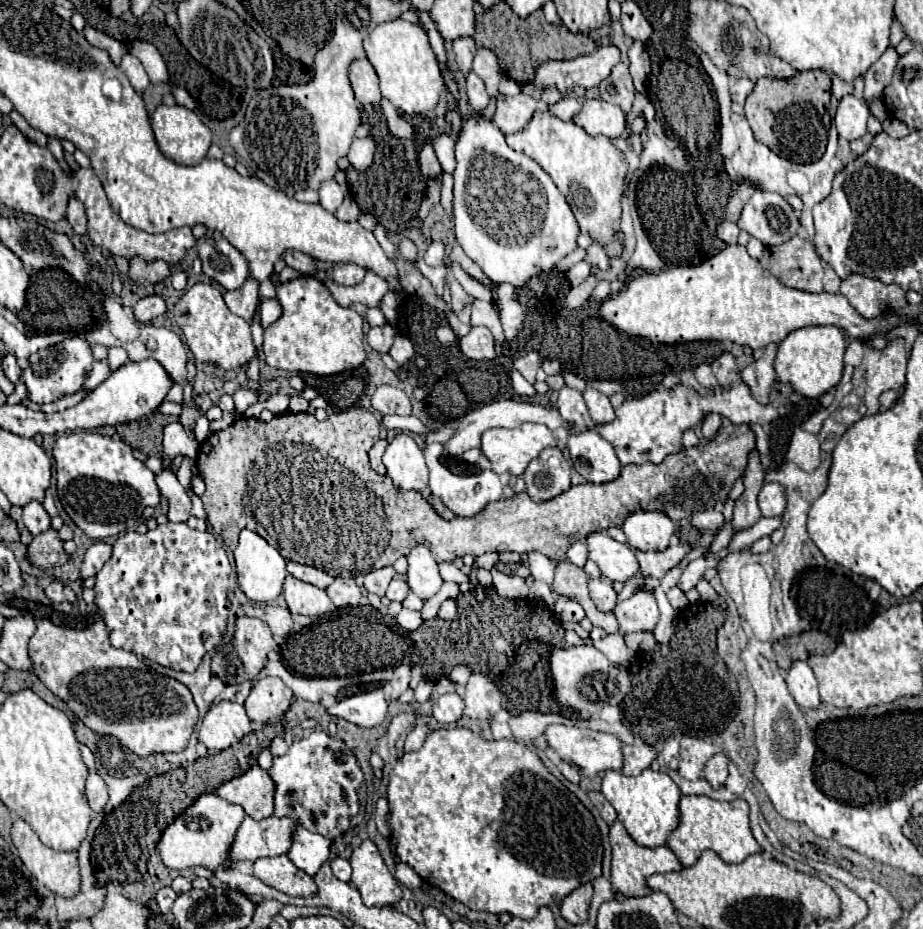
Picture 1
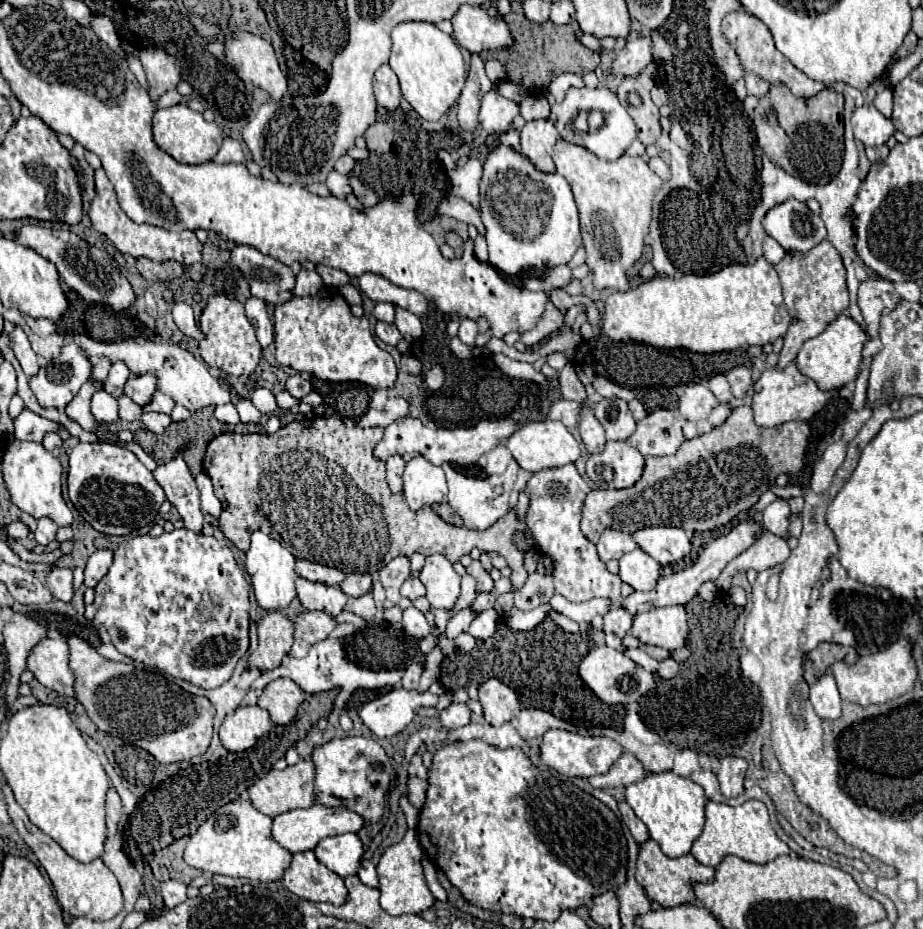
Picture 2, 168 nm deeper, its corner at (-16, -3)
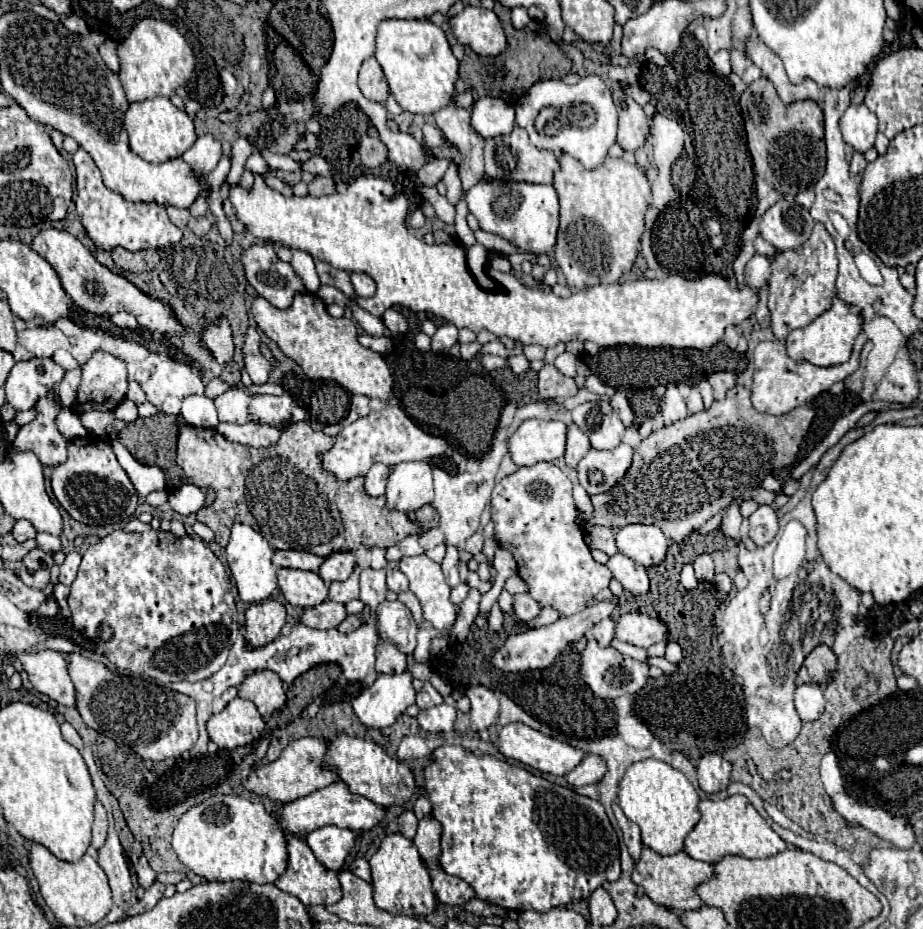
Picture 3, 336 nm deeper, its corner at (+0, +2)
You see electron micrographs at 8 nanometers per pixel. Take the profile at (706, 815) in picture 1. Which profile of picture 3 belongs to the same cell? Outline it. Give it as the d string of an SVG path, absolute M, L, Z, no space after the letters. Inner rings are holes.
M730 796L726 800L720 797L700 800L698 810L700 810L700 820L684 840L684 852L694 860L714 864L726 854L736 854L744 858L768 858L788 848L788 844L754 810L754 806L748 802L746 796Z

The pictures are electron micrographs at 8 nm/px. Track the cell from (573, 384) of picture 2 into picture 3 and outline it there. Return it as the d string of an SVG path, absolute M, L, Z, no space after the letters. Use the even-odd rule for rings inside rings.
M546 364L538 372L538 392L542 400L564 400L578 392L572 378L556 372L554 364Z

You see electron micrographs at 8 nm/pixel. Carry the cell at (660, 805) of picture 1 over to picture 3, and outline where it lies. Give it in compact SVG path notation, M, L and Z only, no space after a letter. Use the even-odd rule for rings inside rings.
M660 760L636 762L620 780L618 804L622 812L626 814L626 818L640 826L642 842L662 856L676 854L684 848L686 834L700 818L700 812L696 810L698 802L700 798L688 778L680 770L674 770L670 764Z

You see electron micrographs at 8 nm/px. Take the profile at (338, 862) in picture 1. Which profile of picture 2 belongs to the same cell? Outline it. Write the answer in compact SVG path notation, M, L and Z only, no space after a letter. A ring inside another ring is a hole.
M362 861L360 869L358 869L358 877L364 885L368 887L378 887L378 873L376 873L376 865L372 861Z

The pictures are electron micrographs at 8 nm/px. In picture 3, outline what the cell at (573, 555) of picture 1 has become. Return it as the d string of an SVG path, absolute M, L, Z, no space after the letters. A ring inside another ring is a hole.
M592 526L592 528L586 532L584 540L586 540L586 544L588 544L590 548L598 548L598 550L606 552L608 556L612 556L612 554L618 552L614 532L612 532L610 528L606 528L606 526Z

